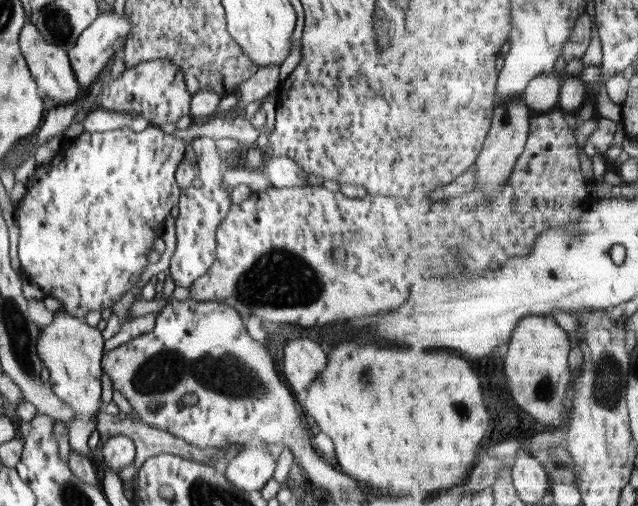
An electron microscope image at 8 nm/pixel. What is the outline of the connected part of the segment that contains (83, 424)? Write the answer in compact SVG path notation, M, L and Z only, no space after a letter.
M64 309L56 312L50 325L41 328L36 351L50 374L53 393L74 411L74 418L66 423L69 429L69 444L72 450L92 458L88 438L96 431L96 417L102 404L101 361L105 339L101 331L91 327L83 318L74 317Z

